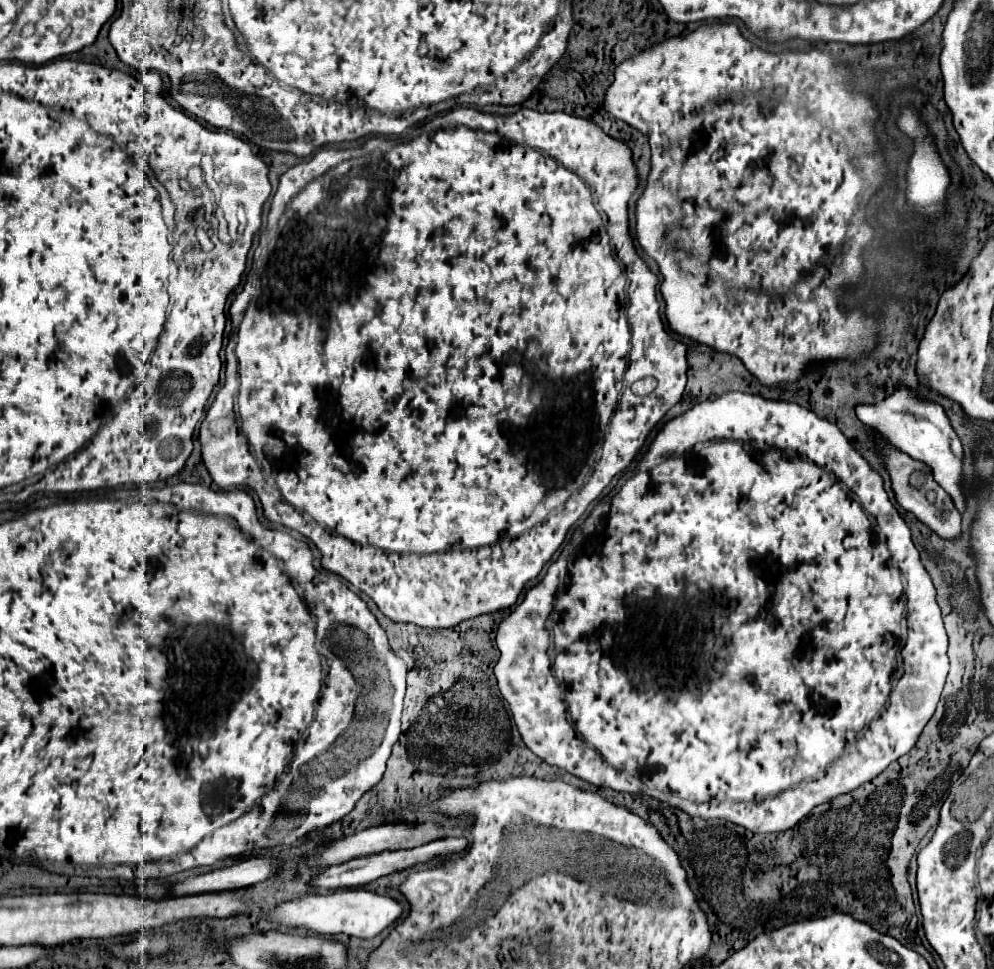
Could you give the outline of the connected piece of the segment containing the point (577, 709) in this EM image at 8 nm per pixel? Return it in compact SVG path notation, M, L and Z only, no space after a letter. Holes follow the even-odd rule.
M727 392L715 400L699 402L685 414L663 424L639 460L637 474L617 490L607 512L595 514L593 508L589 518L573 532L559 560L561 558L563 570L559 564L551 564L543 580L529 588L523 602L501 620L495 638L501 656L493 666L493 674L501 696L509 702L525 746L547 764L563 768L595 786L647 794L687 812L689 816L699 816L703 820L723 818L759 834L785 832L811 812L811 808L859 788L881 774L891 762L907 754L915 746L939 702L941 690L915 690L915 682L945 682L949 658L948 636L943 628L941 610L935 602L935 588L911 540L911 530L891 504L883 488L883 478L859 456L841 430L795 402ZM707 440L713 442L699 450L695 448L697 442ZM561 572L563 582L559 578ZM551 610L557 614L553 626L545 620ZM902 620L907 620L908 638L901 648L903 674L897 678L895 668ZM613 654L615 660L609 660ZM789 788L791 796L779 796Z

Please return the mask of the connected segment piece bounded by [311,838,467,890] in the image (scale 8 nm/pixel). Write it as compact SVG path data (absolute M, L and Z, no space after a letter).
M443 838L443 840L433 840L433 842L429 842L429 844L423 844L423 846L417 846L417 848L411 848L411 850L373 854L373 856L367 856L367 858L351 860L351 862L347 862L347 864L343 864L343 866L325 868L321 874L317 874L317 876L311 878L311 884L317 886L317 888L325 888L325 890L351 888L351 886L365 886L367 882L373 882L373 880L377 880L377 878L381 878L381 876L387 876L387 874L391 874L391 872L397 872L397 870L415 866L415 864L427 862L427 860L431 860L433 856L439 856L439 854L459 852L459 850L463 850L463 848L467 848L467 838Z

